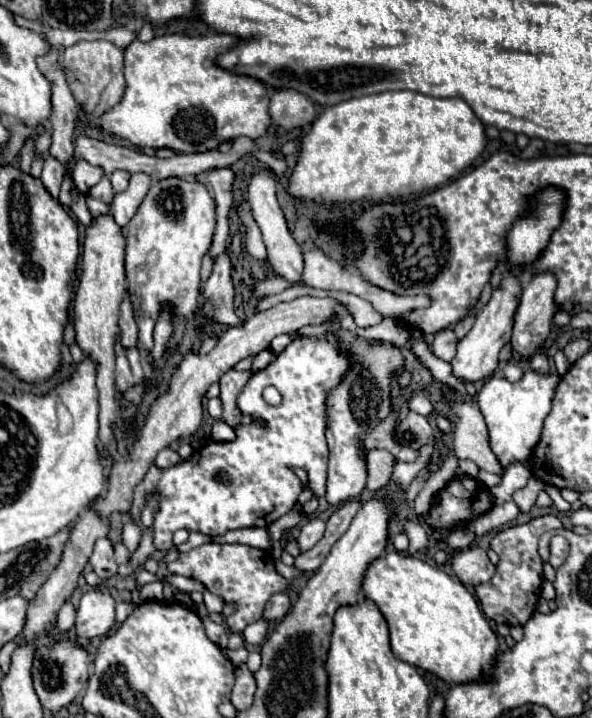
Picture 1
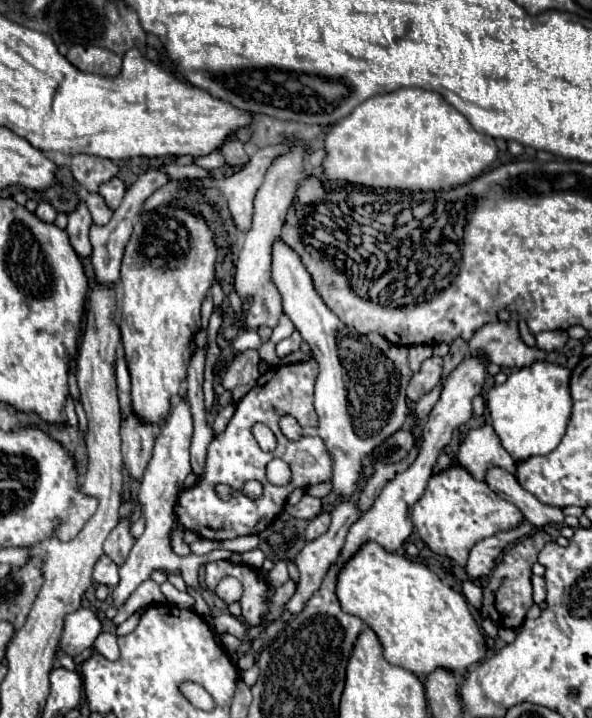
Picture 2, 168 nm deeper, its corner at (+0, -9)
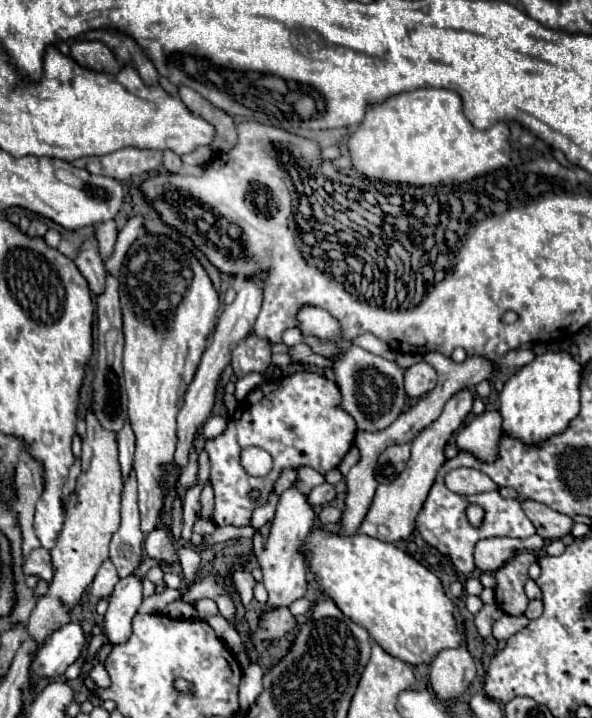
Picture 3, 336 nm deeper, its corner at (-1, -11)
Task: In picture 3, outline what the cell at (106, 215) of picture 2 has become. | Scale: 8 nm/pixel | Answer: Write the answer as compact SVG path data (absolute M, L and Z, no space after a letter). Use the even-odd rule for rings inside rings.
M106 221L106 223L100 223L96 227L96 241L98 241L98 251L100 251L100 257L106 261L112 251L114 251L114 243L116 243L116 223L114 221Z

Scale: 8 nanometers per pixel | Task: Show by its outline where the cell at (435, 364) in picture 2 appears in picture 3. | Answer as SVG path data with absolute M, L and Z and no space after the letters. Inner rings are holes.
M416 363L404 371L404 389L406 395L412 399L418 399L434 389L436 375L434 369L428 363Z

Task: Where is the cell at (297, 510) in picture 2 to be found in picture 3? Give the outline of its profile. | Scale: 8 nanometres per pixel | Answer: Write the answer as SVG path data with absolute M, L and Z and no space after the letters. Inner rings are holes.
M330 483L318 485L318 487L312 489L310 495L308 495L308 499L310 499L310 503L312 503L314 507L316 507L316 505L326 505L326 503L330 503L334 497L336 497L336 487L330 485Z

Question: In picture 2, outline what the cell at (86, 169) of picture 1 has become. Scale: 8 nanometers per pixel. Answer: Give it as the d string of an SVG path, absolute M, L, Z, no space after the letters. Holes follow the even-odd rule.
M75 155L71 159L71 173L83 189L97 191L101 187L101 183L107 183L111 177L117 175L117 165L111 159Z

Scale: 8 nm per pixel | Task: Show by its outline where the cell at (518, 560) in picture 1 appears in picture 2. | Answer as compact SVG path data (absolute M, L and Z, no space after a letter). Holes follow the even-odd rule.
M535 531L527 539L521 539L519 543L507 547L503 551L501 561L491 573L489 583L483 587L483 603L481 603L481 617L493 621L497 627L517 629L523 625L525 615L529 607L533 605L533 587L531 587L531 567L537 561L539 551L545 543L551 541L551 535L545 531Z

